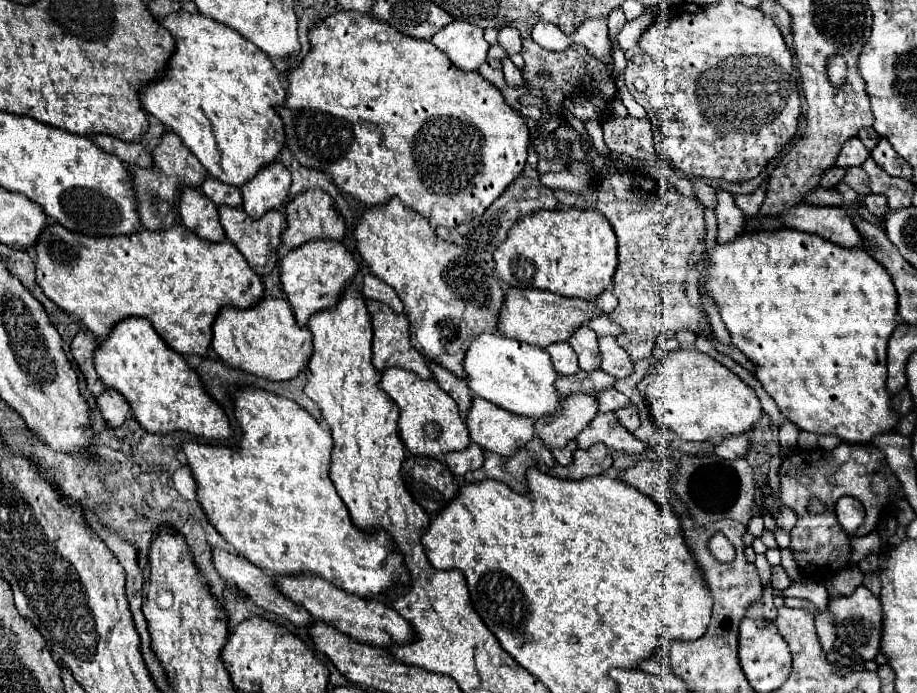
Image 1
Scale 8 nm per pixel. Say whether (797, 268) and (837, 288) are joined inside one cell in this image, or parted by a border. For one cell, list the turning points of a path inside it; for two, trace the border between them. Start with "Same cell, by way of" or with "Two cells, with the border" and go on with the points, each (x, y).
Same cell, by way of (813, 291)

